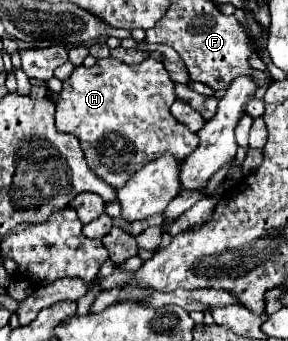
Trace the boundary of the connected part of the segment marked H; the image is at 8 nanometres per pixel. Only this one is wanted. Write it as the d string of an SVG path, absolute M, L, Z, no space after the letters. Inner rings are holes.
M105 58L105 60L97 60L97 64L91 68L85 66L75 68L73 74L63 82L63 90L57 98L55 126L59 132L69 132L79 138L89 168L103 182L107 182L113 188L121 188L127 182L127 180L119 180L121 174L133 176L143 164L163 154L171 154L177 162L183 162L183 158L187 158L187 154L191 154L191 150L199 146L199 136L181 122L177 122L169 112L175 100L177 100L175 82L169 78L169 74L165 72L159 60L147 58L137 66L129 66L121 60Z

